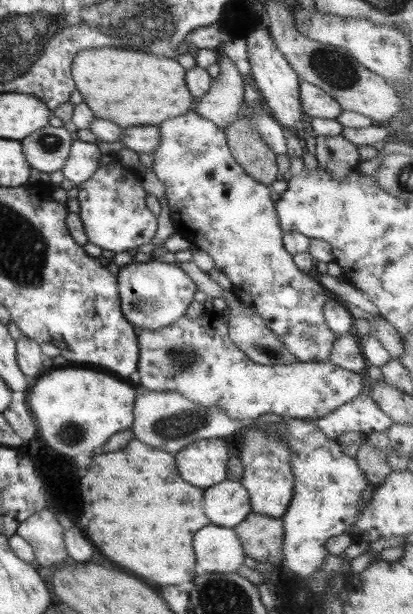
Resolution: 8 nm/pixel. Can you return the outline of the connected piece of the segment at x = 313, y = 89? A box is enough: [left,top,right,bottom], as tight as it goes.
[298,81,341,118]

